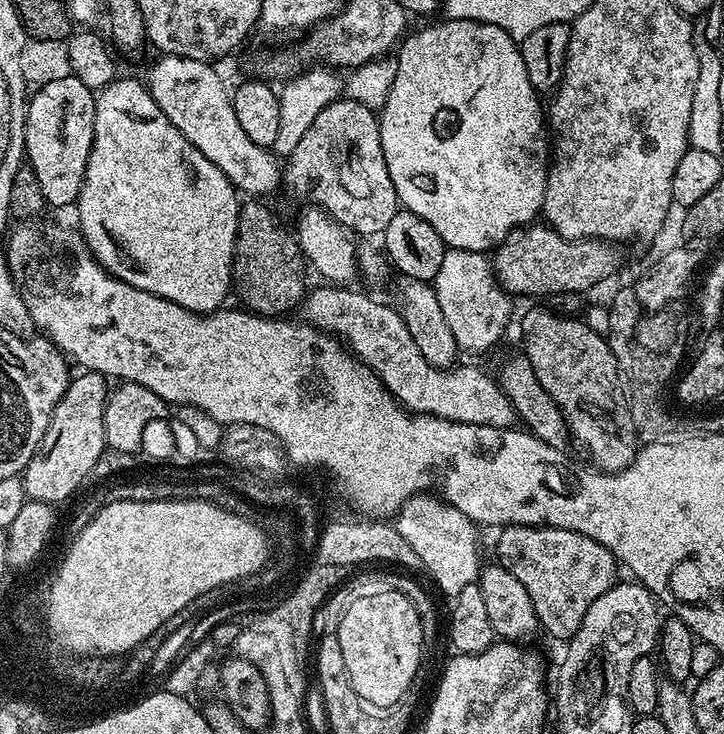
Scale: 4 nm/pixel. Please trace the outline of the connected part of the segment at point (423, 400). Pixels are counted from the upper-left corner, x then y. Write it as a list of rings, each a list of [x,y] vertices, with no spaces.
[[[323,286],[307,293],[302,301],[304,308],[303,319],[307,323],[321,328],[337,338],[342,338],[349,352],[364,363],[372,373],[379,378],[386,387],[388,393],[403,404],[409,412],[421,416],[437,416],[443,420],[453,420],[459,424],[481,424],[482,426],[494,426],[495,428],[510,428],[517,423],[516,411],[506,398],[506,394],[500,389],[499,383],[492,380],[480,368],[472,364],[453,366],[451,368],[435,368],[422,358],[422,350],[418,350],[414,338],[410,338],[410,330],[406,330],[406,322],[400,317],[399,311],[364,292],[355,292],[352,286]]]

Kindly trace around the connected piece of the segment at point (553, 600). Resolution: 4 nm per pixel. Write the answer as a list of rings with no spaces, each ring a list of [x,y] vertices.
[[[509,524],[499,529],[497,536],[498,564],[525,586],[539,627],[561,642],[571,640],[578,626],[582,626],[590,602],[602,598],[617,583],[618,561],[594,538],[534,524]]]

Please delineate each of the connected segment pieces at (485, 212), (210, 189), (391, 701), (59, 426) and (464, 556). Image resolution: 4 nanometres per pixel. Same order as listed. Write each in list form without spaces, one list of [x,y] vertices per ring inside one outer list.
[[[444,18],[441,21],[441,24],[418,29],[413,36],[405,35],[398,45],[398,51],[394,56],[396,61],[394,86],[390,86],[390,94],[384,107],[378,112],[382,154],[386,158],[386,170],[390,170],[390,182],[394,182],[397,201],[407,211],[418,214],[418,218],[430,222],[430,226],[438,230],[438,238],[442,238],[445,246],[488,254],[499,248],[500,243],[515,228],[523,228],[541,215],[544,207],[544,191],[548,188],[550,163],[550,132],[546,127],[546,112],[543,107],[540,109],[541,97],[535,86],[530,82],[530,78],[526,78],[526,62],[522,62],[519,43],[512,40],[510,34],[506,34],[506,30],[477,20]]]
[[[117,78],[113,84],[107,84],[100,89],[96,96],[96,117],[94,118],[94,142],[90,150],[90,158],[86,162],[86,174],[82,182],[80,197],[76,200],[74,211],[80,215],[78,231],[84,235],[84,241],[88,244],[88,249],[92,251],[92,256],[99,264],[112,276],[116,276],[122,282],[134,286],[143,292],[154,294],[158,298],[166,298],[178,306],[182,306],[191,312],[207,314],[215,312],[225,303],[227,296],[233,291],[232,286],[232,259],[236,253],[236,231],[238,230],[238,214],[242,200],[238,195],[236,187],[198,150],[198,146],[191,144],[166,114],[154,102],[154,98],[148,93],[147,87],[136,80],[124,80]]]
[[[372,596],[357,598],[350,602],[350,610],[342,614],[342,622],[334,630],[338,638],[338,646],[342,646],[342,662],[346,662],[346,674],[350,686],[358,694],[358,698],[366,698],[366,702],[374,702],[374,706],[397,707],[400,699],[408,692],[408,687],[415,682],[421,668],[416,665],[416,651],[425,650],[424,624],[420,621],[422,612],[419,608],[409,607],[408,600],[400,600],[400,596]]]
[[[87,370],[79,373],[81,376],[73,375],[68,382],[58,406],[54,406],[50,426],[46,426],[46,434],[34,450],[30,462],[24,467],[22,479],[25,486],[25,494],[29,500],[37,500],[53,506],[59,506],[63,500],[68,500],[80,488],[80,483],[91,474],[100,460],[100,455],[106,452],[104,439],[106,438],[106,426],[104,425],[104,411],[110,391],[109,377],[103,376],[101,372],[90,372]]]
[[[417,494],[411,496],[400,507],[394,517],[398,534],[421,559],[421,569],[432,575],[432,580],[445,592],[448,598],[458,594],[465,586],[477,583],[482,561],[480,544],[476,541],[477,525],[473,524],[462,510],[436,494]]]

